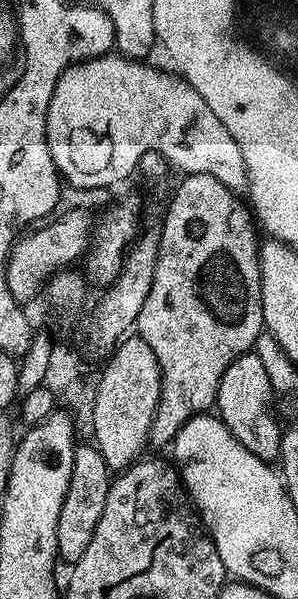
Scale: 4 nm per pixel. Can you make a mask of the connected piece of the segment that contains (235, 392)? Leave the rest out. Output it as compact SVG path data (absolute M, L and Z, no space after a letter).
M249 351L234 359L230 367L226 367L218 383L214 406L215 412L234 435L234 439L238 439L238 443L242 443L250 455L258 455L258 459L269 463L275 462L280 456L282 436L282 425L276 422L276 417L272 414L272 397L274 398L274 377L269 362L261 354Z

